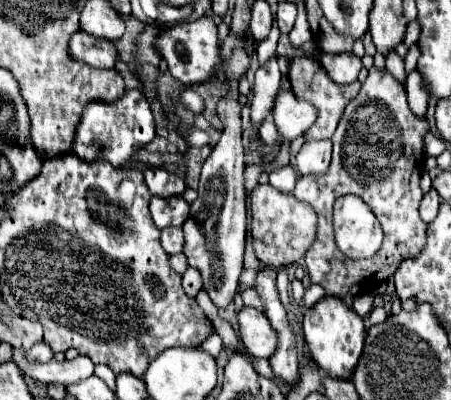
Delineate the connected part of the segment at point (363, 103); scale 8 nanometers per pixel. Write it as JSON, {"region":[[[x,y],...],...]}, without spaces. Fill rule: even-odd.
{"region":[[[372,67],[366,81],[362,83],[362,89],[358,93],[356,99],[352,99],[340,119],[340,125],[332,137],[334,143],[334,151],[332,151],[332,163],[330,169],[324,175],[314,175],[314,177],[302,177],[296,181],[296,189],[294,189],[294,197],[308,203],[316,215],[318,215],[318,229],[316,229],[316,237],[314,243],[310,245],[308,253],[306,253],[306,271],[312,283],[318,283],[326,289],[328,295],[336,295],[336,297],[344,297],[344,295],[364,295],[370,293],[370,289],[374,291],[374,287],[380,281],[386,281],[392,277],[392,273],[396,271],[396,265],[404,259],[404,257],[414,257],[420,253],[420,249],[424,247],[424,237],[426,237],[426,223],[420,219],[418,215],[418,205],[422,201],[422,189],[420,189],[420,175],[422,175],[422,167],[424,167],[424,139],[430,133],[428,121],[426,117],[416,117],[412,113],[412,109],[408,107],[406,101],[406,87],[404,83],[400,83],[398,79],[394,79],[386,69],[376,69]],[[344,193],[354,193],[358,197],[362,197],[370,209],[374,211],[374,215],[378,217],[382,229],[384,229],[384,241],[382,247],[376,251],[374,257],[370,259],[362,259],[362,261],[352,261],[348,257],[344,257],[336,243],[334,243],[334,231],[332,231],[332,205],[334,199],[344,195]],[[338,261],[346,261],[348,265],[336,265]]]}

